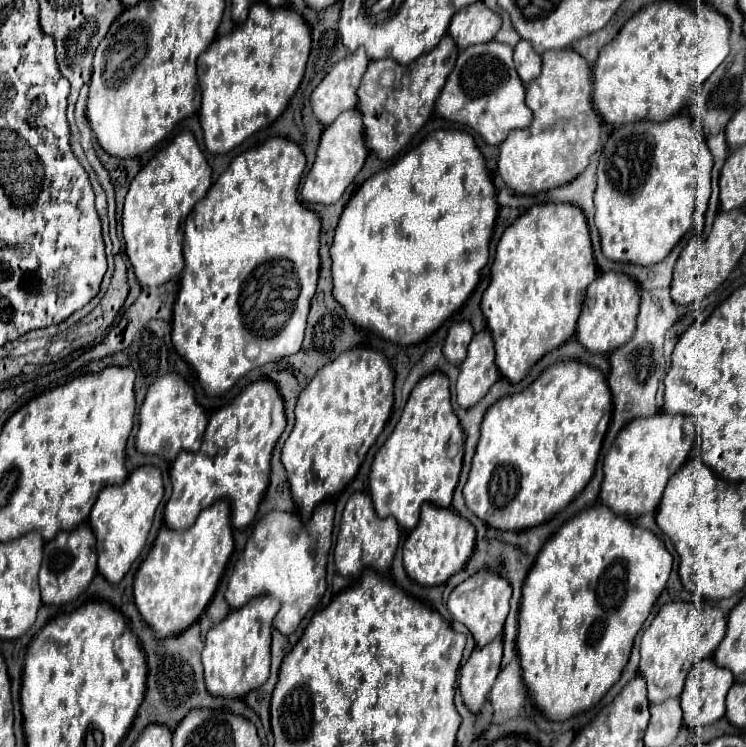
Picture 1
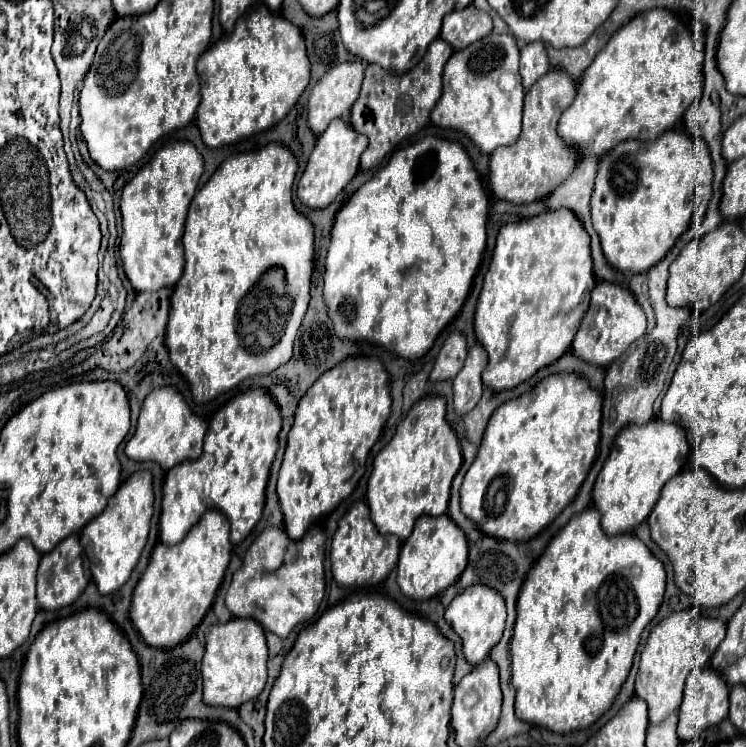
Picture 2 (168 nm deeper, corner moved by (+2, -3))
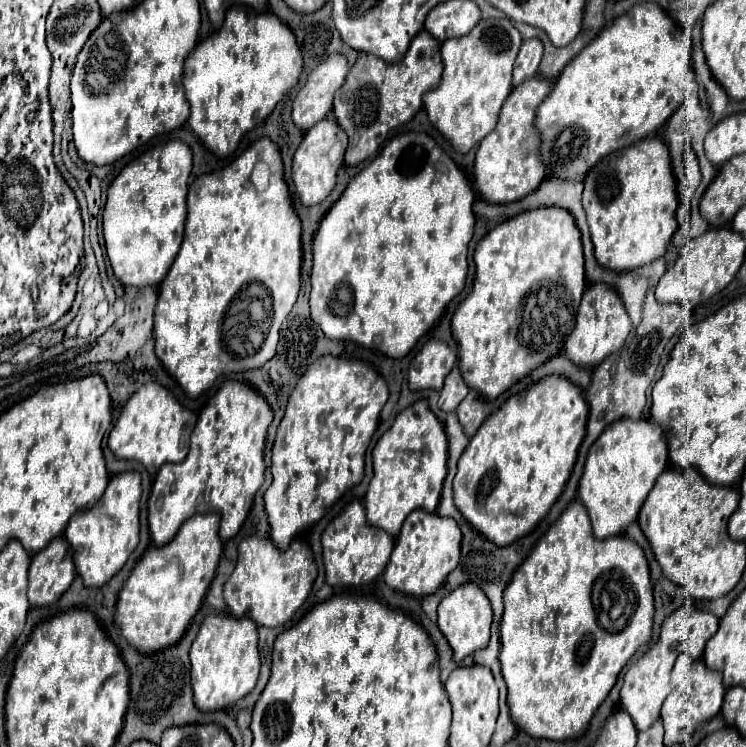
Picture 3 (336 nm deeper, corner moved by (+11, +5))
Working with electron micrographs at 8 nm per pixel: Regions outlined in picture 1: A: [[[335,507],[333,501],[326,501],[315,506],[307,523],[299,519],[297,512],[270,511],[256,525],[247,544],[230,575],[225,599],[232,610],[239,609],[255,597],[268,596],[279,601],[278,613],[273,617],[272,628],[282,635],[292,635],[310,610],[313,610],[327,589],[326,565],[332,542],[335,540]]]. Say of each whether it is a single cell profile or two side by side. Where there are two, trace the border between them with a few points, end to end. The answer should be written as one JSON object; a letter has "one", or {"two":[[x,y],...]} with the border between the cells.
{"A":"one"}

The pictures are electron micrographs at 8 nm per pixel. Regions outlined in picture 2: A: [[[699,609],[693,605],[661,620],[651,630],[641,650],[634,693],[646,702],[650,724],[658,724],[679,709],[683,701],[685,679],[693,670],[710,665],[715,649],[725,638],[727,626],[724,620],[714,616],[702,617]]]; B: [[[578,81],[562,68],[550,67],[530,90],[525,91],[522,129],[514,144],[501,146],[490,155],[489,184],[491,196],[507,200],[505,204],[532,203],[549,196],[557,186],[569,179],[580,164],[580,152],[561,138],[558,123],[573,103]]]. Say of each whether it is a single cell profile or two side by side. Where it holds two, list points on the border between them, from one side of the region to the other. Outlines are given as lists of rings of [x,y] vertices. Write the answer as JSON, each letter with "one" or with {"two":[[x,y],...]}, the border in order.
{"A":"one","B":"one"}

